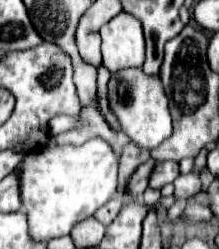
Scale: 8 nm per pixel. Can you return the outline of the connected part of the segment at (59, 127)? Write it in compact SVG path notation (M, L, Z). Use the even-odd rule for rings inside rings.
M58 117L58 119L52 119L50 121L50 133L52 135L58 135L58 133L64 133L68 131L74 123L76 123L78 117Z

